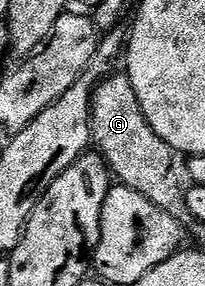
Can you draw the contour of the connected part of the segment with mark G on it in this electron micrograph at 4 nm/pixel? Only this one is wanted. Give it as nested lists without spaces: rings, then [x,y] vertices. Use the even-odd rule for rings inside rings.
[[[110,74],[93,89],[91,114],[89,115],[89,134],[94,149],[109,165],[109,171],[117,176],[122,185],[135,194],[143,194],[147,202],[159,206],[175,219],[184,221],[189,216],[185,205],[186,189],[181,188],[181,176],[173,165],[175,153],[173,147],[147,122],[143,114],[143,106],[139,106],[139,98],[135,94],[135,86],[131,86],[128,75]]]

